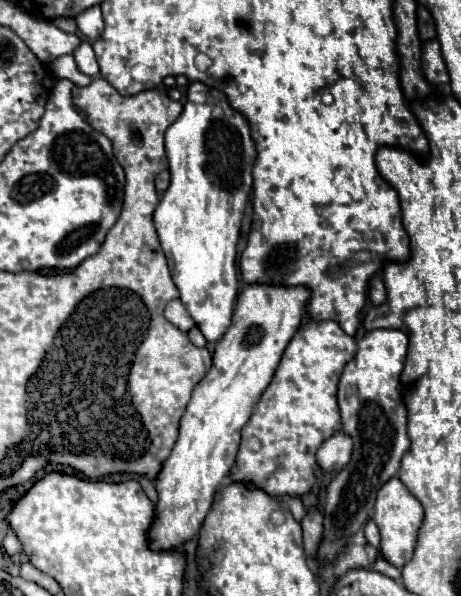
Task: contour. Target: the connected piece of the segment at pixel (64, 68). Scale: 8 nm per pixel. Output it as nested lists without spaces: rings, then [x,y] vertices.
[[[59,56],[55,62],[53,62],[53,72],[55,72],[55,76],[57,78],[67,78],[67,80],[71,80],[73,84],[77,84],[77,86],[87,86],[93,78],[91,76],[85,76],[79,68],[77,68],[77,64],[75,64],[75,60],[73,60],[73,56]]]

